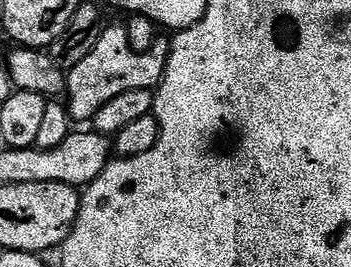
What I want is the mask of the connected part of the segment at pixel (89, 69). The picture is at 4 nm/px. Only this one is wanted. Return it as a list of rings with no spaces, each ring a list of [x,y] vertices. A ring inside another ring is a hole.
[[[106,26],[102,28],[99,42],[95,42],[95,50],[91,50],[91,54],[87,54],[87,58],[83,58],[83,62],[79,62],[79,66],[68,69],[65,81],[65,96],[67,97],[70,121],[92,121],[93,116],[99,114],[99,110],[103,110],[103,106],[107,106],[107,102],[111,102],[111,98],[116,98],[118,94],[127,94],[127,90],[156,89],[163,78],[163,70],[167,66],[168,57],[168,39],[158,39],[151,50],[142,50],[134,48],[133,43],[129,40],[128,27],[112,28],[112,26]]]

